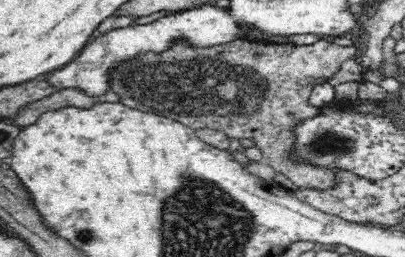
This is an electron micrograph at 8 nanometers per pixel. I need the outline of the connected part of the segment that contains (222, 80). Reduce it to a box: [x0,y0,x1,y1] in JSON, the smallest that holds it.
[111,37,356,191]

